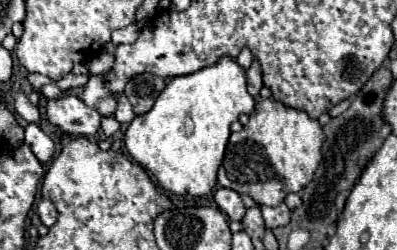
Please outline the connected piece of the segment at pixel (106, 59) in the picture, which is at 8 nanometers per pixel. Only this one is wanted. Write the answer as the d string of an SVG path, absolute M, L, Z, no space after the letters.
M102 52L98 54L92 62L90 62L90 74L104 74L108 72L112 66L114 66L114 54L108 54L108 52Z

